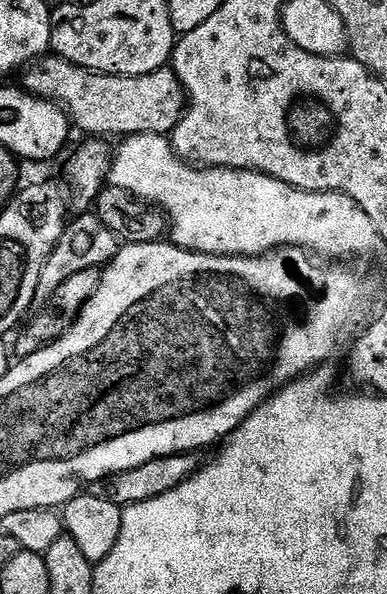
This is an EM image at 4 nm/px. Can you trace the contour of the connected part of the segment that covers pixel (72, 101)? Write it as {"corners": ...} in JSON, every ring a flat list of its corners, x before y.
{"corners":[[45,54,39,60,34,60,27,65,23,69,23,76,22,87,25,92,29,92,31,96,59,104,67,112,69,121,75,127,77,124,82,131,88,132,84,134,92,138,111,138,110,136,127,138,140,134,168,136,178,126,186,107,182,82,168,66,141,76,104,76,101,72,87,72,85,68,66,62,61,56]]}

